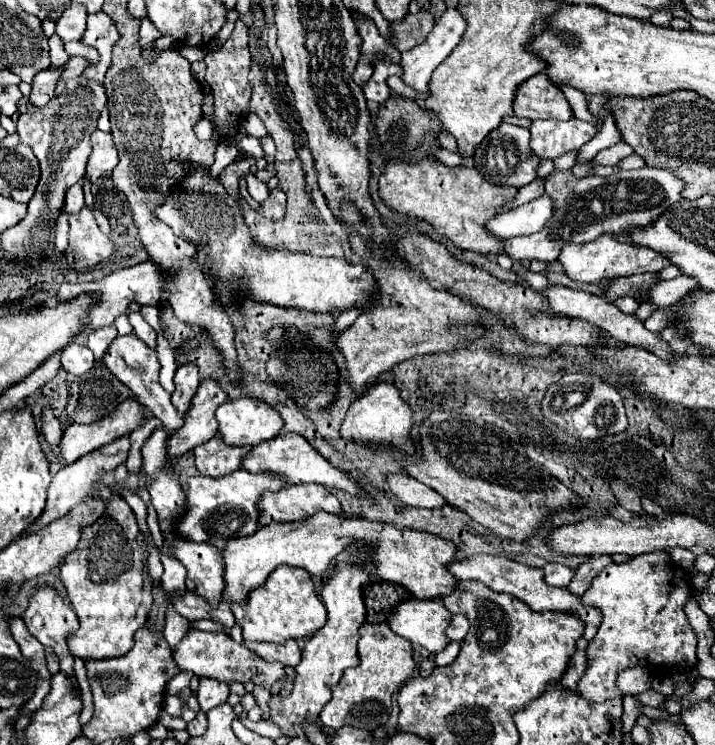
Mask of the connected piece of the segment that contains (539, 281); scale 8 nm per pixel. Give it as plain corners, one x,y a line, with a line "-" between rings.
515,262
511,268
517,275
524,277
524,281
521,283
524,287
530,287
536,291
541,292
548,285
546,277
540,273
533,273
524,268
519,262

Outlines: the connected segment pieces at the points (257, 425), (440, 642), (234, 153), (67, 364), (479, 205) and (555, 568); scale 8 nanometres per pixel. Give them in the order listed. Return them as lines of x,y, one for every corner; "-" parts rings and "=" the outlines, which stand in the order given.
242,397
226,401
216,411
220,435
228,445
258,445
262,441
274,439
282,427
284,419
276,407
258,399
=
414,599
394,609
394,617
390,617
388,625
410,643
418,643
430,653
440,653
448,645
446,629
450,625
450,617
452,613
444,607
442,599
=
224,141
222,145
218,145
218,147
216,147
216,161
214,161
214,165
210,167
208,177
210,177
210,179
218,179
218,175
222,173
222,169
224,169
228,163
232,163
236,157
238,157
238,149
236,149
234,143
=
70,343
62,351
62,367
72,375
82,375
82,373
90,371
94,367
94,361
96,359
90,353
90,349
84,345
78,345
78,343
=
424,159
416,165
410,163
388,163
386,171
380,177
380,197
388,207
404,213
426,219
434,229
446,235
456,247
482,253
482,255
500,255
502,239
490,233
484,225
510,201
514,201
518,189
492,185
482,181
482,175
474,167
448,167
440,161
=
546,563
542,567
542,571
544,571
544,581
550,587
566,587
574,575
574,571
570,571
564,565
558,565
558,563

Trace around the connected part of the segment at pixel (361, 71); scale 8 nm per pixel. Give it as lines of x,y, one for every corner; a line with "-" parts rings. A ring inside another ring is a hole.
360,61
358,65
356,65
356,71
354,71
354,75
352,75
352,79
354,79
354,83
356,85
366,85
366,81
370,79
370,75
372,75
372,65
370,63
366,63
366,61

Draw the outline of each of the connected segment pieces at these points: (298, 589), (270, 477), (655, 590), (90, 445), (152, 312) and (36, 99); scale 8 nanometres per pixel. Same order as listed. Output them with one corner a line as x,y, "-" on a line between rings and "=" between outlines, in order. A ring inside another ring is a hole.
282,565
274,573
270,573
266,585
252,591
244,607
240,605
230,605
230,607
236,617
236,623
242,625
244,639
250,641
286,643
288,639
310,637
326,623
326,607
316,595
310,573
306,569
290,565
=
236,469
220,479
202,475
190,477
186,489
186,515
178,523
178,533
182,533
182,537
190,537
192,541
224,549
230,537
246,537
260,527
258,499
266,489
280,489
284,485
284,479
276,473
250,473
246,469
=
666,553
636,555
628,563
608,565
582,595
582,605
602,611
602,623
586,649
588,671
578,683
580,695
588,701
622,699
624,695
616,679
624,669
674,665
678,671
686,671
696,665
698,639
682,609
686,597
690,597
690,589
688,575
674,569
=
136,397
124,399
112,413
102,417
96,423
80,425
72,423
62,437
62,447
58,447
58,453
68,461
76,461
86,453
92,453
94,449
124,437
126,433
132,433
142,423
148,421
146,409
138,403
=
142,306
140,313
145,321
158,333
160,332
159,309
154,306
=
50,65
48,69
40,71
34,81
32,81
32,93
30,93
30,103
34,103
36,107
46,105
52,97
54,97
54,87
58,83
58,79
64,73
64,65
62,67
54,67

